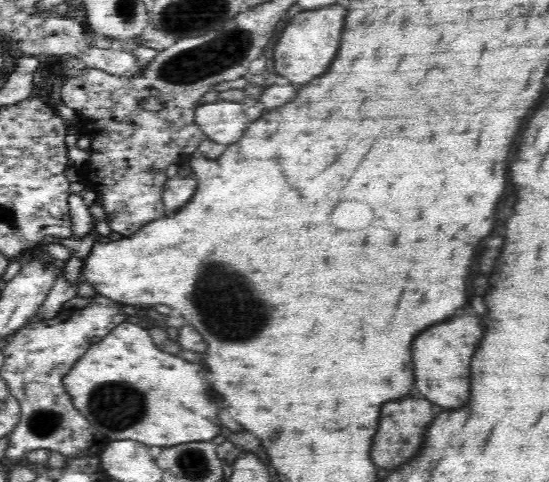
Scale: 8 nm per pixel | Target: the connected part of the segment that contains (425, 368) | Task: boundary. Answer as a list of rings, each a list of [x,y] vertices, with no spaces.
[[[453,317],[451,321],[443,321],[443,325],[431,325],[431,329],[425,329],[415,337],[411,351],[413,351],[413,369],[415,369],[415,387],[421,397],[445,407],[455,409],[467,403],[469,399],[469,361],[477,349],[477,343],[483,337],[483,321],[481,317]]]

